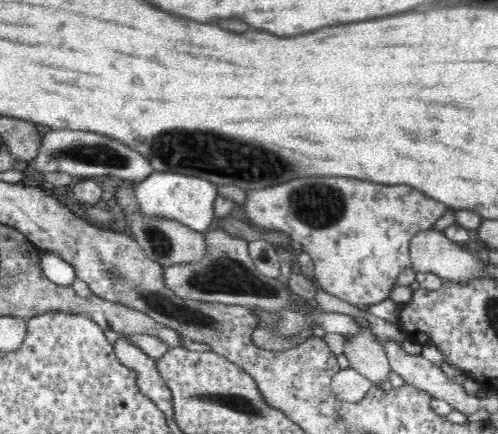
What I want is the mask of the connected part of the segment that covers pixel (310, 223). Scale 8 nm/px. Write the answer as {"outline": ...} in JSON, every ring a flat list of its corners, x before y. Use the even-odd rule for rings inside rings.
{"outline":[[305,178,291,180,291,184,279,184,277,188,269,186,247,190,243,206,255,226,269,231,280,230,302,245,303,250,313,259,315,284,321,286,327,294,361,310,389,300,389,294,397,284,397,276,411,266,411,239,418,232,432,229,449,209,446,204,423,196,423,192,411,186,383,186,347,178]]}

